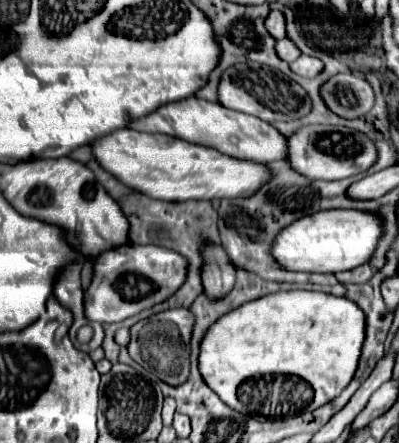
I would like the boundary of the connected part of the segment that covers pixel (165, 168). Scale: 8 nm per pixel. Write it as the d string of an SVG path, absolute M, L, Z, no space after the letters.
M134 129L114 131L92 143L98 163L118 177L126 187L160 201L214 201L240 199L258 193L274 175L268 165L244 161L220 153L218 149L196 145L178 137L160 133L142 133Z

